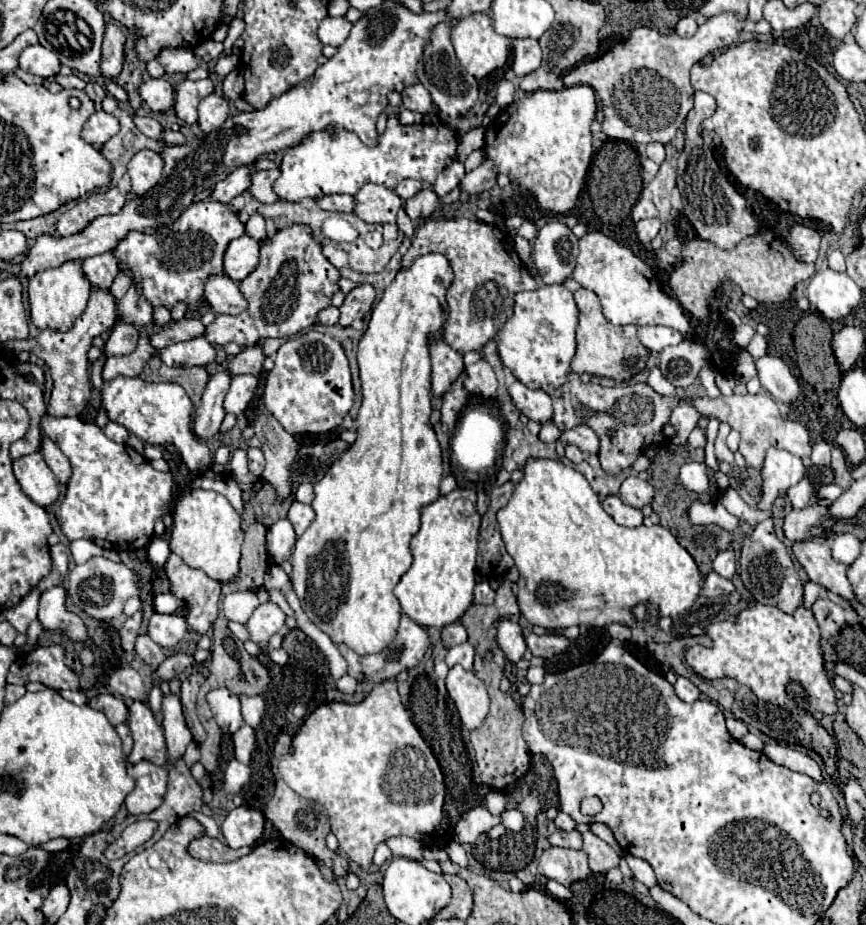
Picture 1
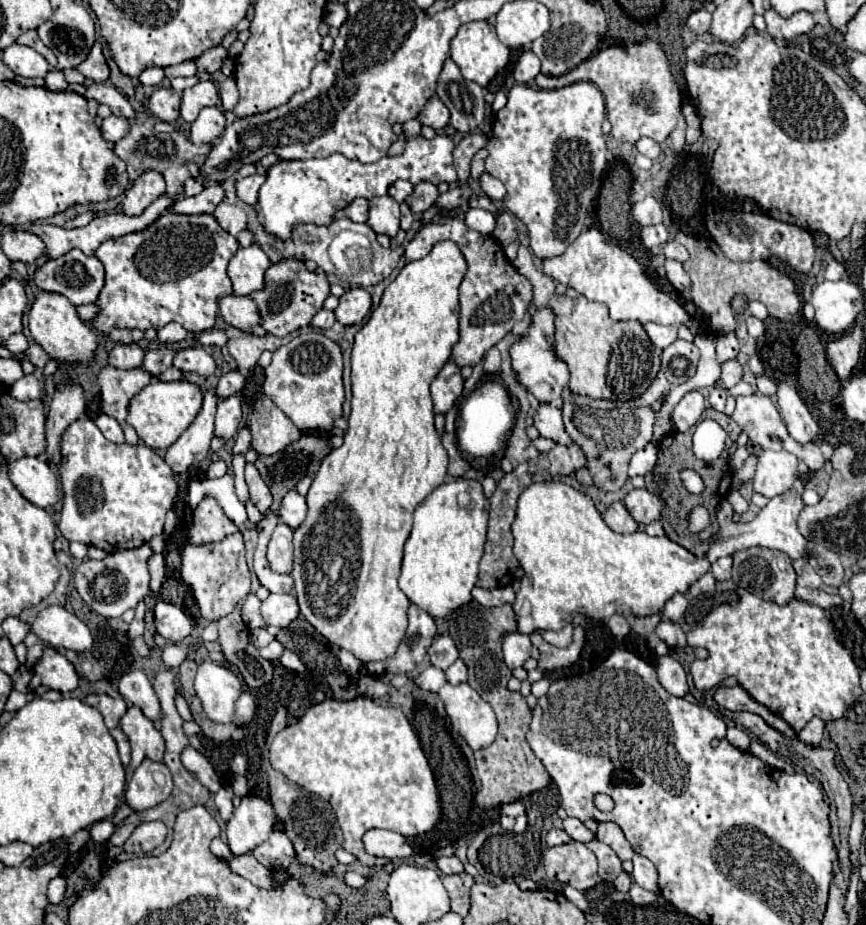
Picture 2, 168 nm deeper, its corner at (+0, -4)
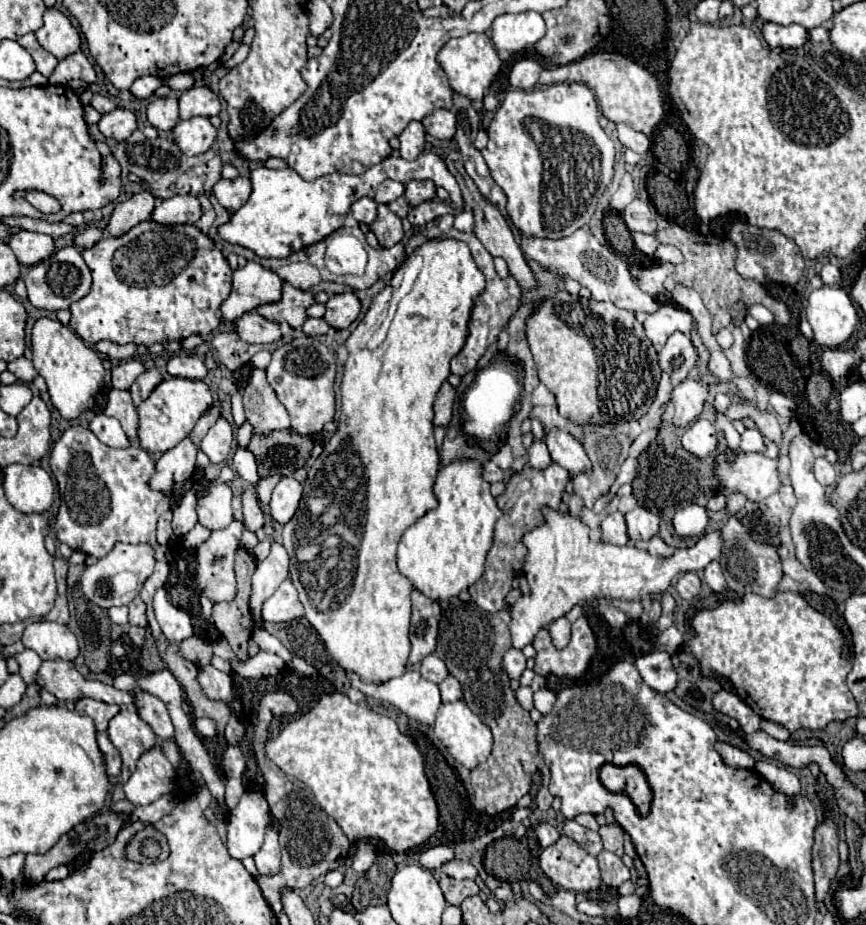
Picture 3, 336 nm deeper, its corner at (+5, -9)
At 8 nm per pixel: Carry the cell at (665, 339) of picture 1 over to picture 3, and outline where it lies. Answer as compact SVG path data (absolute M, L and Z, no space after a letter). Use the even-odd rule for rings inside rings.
M663 305L655 315L649 315L643 323L645 335L655 347L663 347L669 335L673 335L675 331L689 335L693 325L695 325L693 315L673 305Z

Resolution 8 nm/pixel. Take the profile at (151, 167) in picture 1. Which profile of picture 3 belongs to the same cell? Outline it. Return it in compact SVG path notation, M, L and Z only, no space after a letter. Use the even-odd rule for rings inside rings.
M149 189L135 193L131 199L117 203L111 215L111 221L107 225L107 231L113 237L125 235L129 229L133 229L135 225L139 225L145 219L151 219L155 207L155 197Z

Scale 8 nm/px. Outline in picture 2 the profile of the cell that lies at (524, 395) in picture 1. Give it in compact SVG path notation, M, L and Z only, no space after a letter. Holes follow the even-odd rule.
M540 404L536 416L534 416L534 426L538 428L540 436L554 440L556 444L564 444L570 446L572 438L570 434L564 430L564 422L562 422L562 412L550 404Z

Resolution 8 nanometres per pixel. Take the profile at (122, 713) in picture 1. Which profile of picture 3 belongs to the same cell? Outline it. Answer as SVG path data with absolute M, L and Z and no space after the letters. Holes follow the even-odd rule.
M79 699L75 711L81 715L89 715L95 721L97 731L105 731L107 723L119 713L119 705L107 705L97 699Z

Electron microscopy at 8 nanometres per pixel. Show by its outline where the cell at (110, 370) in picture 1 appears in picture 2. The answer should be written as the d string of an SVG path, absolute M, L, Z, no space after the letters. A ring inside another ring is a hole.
M104 368L98 374L100 394L102 394L102 410L104 414L116 418L126 434L128 444L136 444L138 436L136 430L126 422L128 416L128 402L148 386L152 376L142 368L136 370L118 370L118 368Z

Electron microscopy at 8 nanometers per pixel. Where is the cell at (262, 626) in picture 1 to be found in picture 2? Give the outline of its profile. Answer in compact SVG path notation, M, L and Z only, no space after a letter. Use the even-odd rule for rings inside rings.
M270 594L262 602L262 616L266 624L286 628L298 616L298 602L294 594Z

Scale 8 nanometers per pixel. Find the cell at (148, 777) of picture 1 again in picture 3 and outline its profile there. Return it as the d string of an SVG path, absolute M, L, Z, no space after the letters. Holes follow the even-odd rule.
M157 745L155 751L147 751L139 757L137 769L123 785L123 791L135 807L141 807L157 801L165 793L171 793L173 787L175 787L173 767L171 763L167 763L165 755L159 751Z

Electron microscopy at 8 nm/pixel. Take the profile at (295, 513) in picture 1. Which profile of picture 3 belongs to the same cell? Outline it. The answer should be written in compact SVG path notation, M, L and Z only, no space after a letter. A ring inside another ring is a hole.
M283 477L277 483L277 487L273 489L273 495L271 495L271 515L277 523L285 525L291 521L291 517L295 515L295 511L299 507L301 493L303 493L303 487L293 477Z

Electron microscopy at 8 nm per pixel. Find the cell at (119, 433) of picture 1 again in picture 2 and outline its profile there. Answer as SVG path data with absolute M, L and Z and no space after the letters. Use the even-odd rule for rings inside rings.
M100 414L100 416L96 418L96 426L102 430L102 434L104 434L110 442L116 442L116 444L124 442L124 432L122 432L120 424L116 422L116 418L110 418L110 416L106 416L106 414Z

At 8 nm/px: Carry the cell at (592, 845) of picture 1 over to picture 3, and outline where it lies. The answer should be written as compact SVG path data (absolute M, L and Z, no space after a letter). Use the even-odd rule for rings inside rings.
M603 849L603 851L597 855L597 861L599 861L599 869L601 869L601 879L603 879L605 885L609 885L609 887L619 887L621 883L629 881L631 873L629 873L629 869L623 865L623 861L621 861L619 855L615 855L615 853Z

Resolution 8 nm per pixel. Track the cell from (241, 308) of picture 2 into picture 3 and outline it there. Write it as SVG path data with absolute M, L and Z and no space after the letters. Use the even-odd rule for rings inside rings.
M255 311L243 313L235 321L235 331L245 343L255 343L255 345L265 345L265 343L273 343L273 341L281 339L279 325L263 319Z

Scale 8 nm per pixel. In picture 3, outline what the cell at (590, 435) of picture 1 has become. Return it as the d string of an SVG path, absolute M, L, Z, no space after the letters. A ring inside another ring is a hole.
M551 463L545 469L533 469L527 467L519 473L513 473L513 477L507 483L507 489L503 495L497 497L497 507L503 511L503 517L497 519L495 523L495 535L493 535L493 547L487 553L487 561L485 561L485 571L481 575L481 579L469 587L471 599L485 611L499 611L499 609L507 609L505 605L505 595L511 591L511 583L515 579L515 575L521 571L523 567L523 555L527 553L521 537L525 531L529 531L531 527L535 527L535 523L541 523L541 515L539 509L543 505L549 505L553 509L559 507L561 503L561 493L565 491L567 481L571 479L571 473L567 469L563 469L557 463ZM507 501L513 501L513 507L507 507Z

